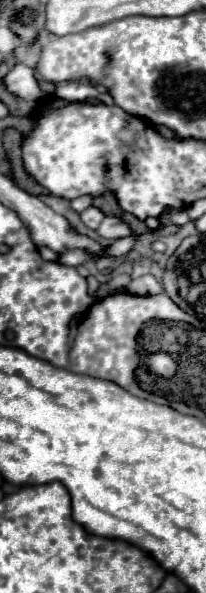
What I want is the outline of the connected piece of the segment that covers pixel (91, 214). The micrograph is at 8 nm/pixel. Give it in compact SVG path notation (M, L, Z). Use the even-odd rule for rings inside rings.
M94 206L86 208L86 210L80 214L80 220L82 220L88 228L92 228L92 230L96 230L96 228L100 226L102 218L104 218L104 214L102 214L98 208L94 208Z

